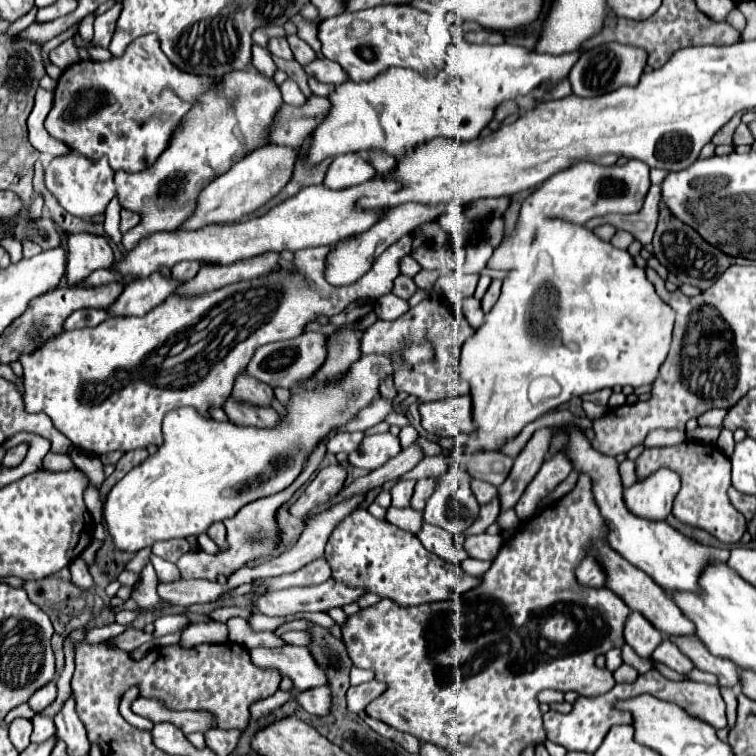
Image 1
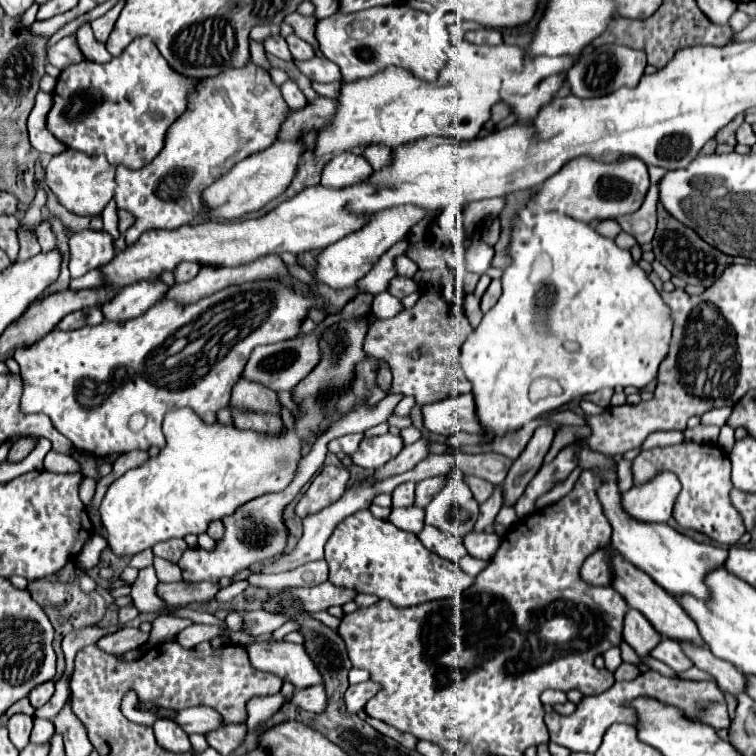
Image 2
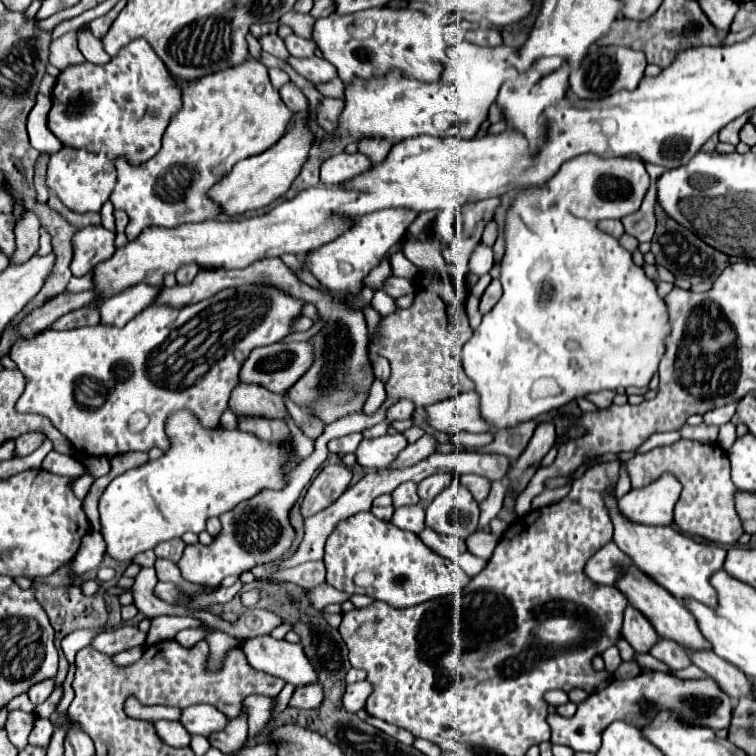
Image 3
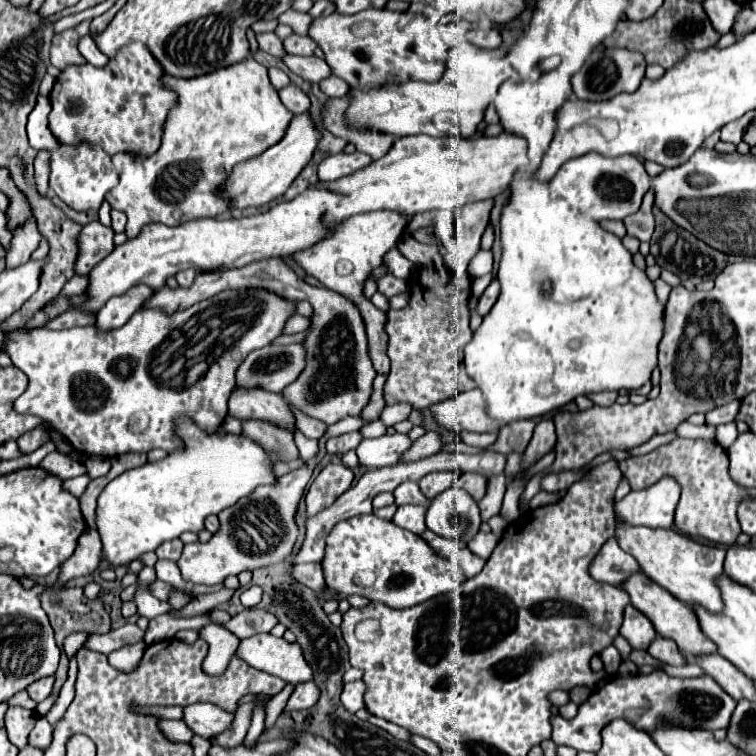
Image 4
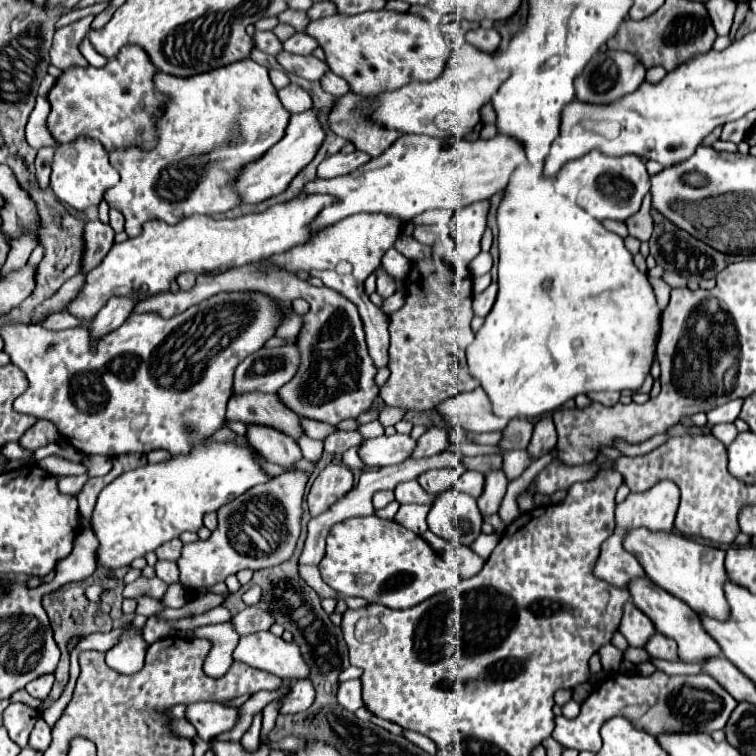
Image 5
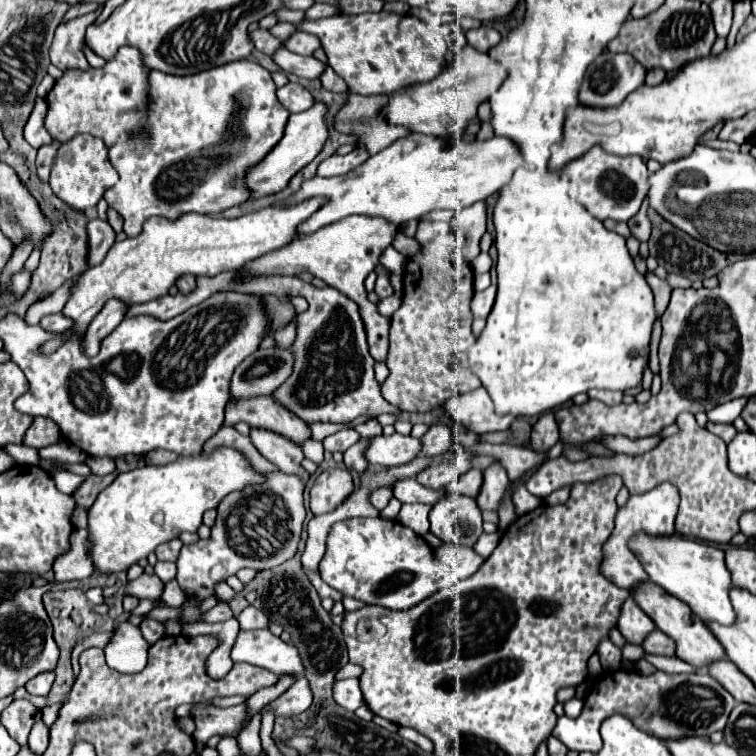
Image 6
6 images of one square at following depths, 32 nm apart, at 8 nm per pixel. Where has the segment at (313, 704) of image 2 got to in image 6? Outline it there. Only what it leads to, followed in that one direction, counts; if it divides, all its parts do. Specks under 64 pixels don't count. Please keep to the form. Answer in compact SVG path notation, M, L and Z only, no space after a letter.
M300 676L280 698L276 698L268 708L274 710L276 716L296 716L308 710L312 704L312 690L304 676Z

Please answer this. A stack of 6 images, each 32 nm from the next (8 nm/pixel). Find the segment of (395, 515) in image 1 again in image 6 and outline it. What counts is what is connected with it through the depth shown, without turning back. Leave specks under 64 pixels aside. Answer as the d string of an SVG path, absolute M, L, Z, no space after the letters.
M402 504L396 520L406 528L414 530L418 536L428 532L428 512L432 506L428 504Z

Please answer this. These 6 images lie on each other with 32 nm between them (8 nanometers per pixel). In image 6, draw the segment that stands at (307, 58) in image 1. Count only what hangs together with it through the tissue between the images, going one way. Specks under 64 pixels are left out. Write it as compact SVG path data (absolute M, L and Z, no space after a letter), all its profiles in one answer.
M296 32L294 36L290 36L284 44L286 50L294 52L294 54L300 54L300 56L312 56L316 48L320 48L320 40L312 34L306 34L306 32Z

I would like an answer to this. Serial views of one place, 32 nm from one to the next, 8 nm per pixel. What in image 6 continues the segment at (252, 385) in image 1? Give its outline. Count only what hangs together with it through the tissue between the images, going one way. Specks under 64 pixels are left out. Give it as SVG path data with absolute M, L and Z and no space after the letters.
M252 396L248 400L228 402L224 426L232 426L236 422L246 422L252 428L268 428L296 444L310 438L310 430L304 420L272 400L272 396Z

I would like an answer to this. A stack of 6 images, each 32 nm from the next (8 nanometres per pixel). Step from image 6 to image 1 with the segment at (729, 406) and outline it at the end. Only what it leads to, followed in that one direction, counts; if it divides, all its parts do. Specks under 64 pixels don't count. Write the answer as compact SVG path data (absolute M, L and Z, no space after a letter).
M708 410L704 414L700 414L698 426L722 426L722 420L726 416L726 410Z

